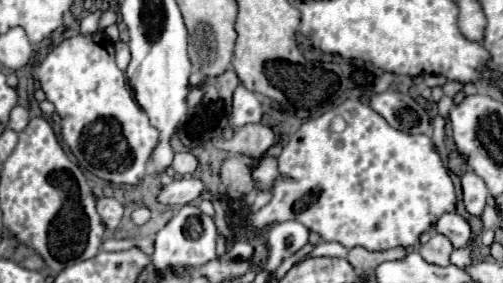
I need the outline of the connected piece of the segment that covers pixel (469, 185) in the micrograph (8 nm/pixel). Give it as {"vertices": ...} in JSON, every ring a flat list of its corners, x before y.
{"vertices":[[467,168,467,172,461,178,461,186,463,186,463,202,465,202,465,208,469,210,469,214,481,216,481,210,487,200,485,182,471,168]]}

